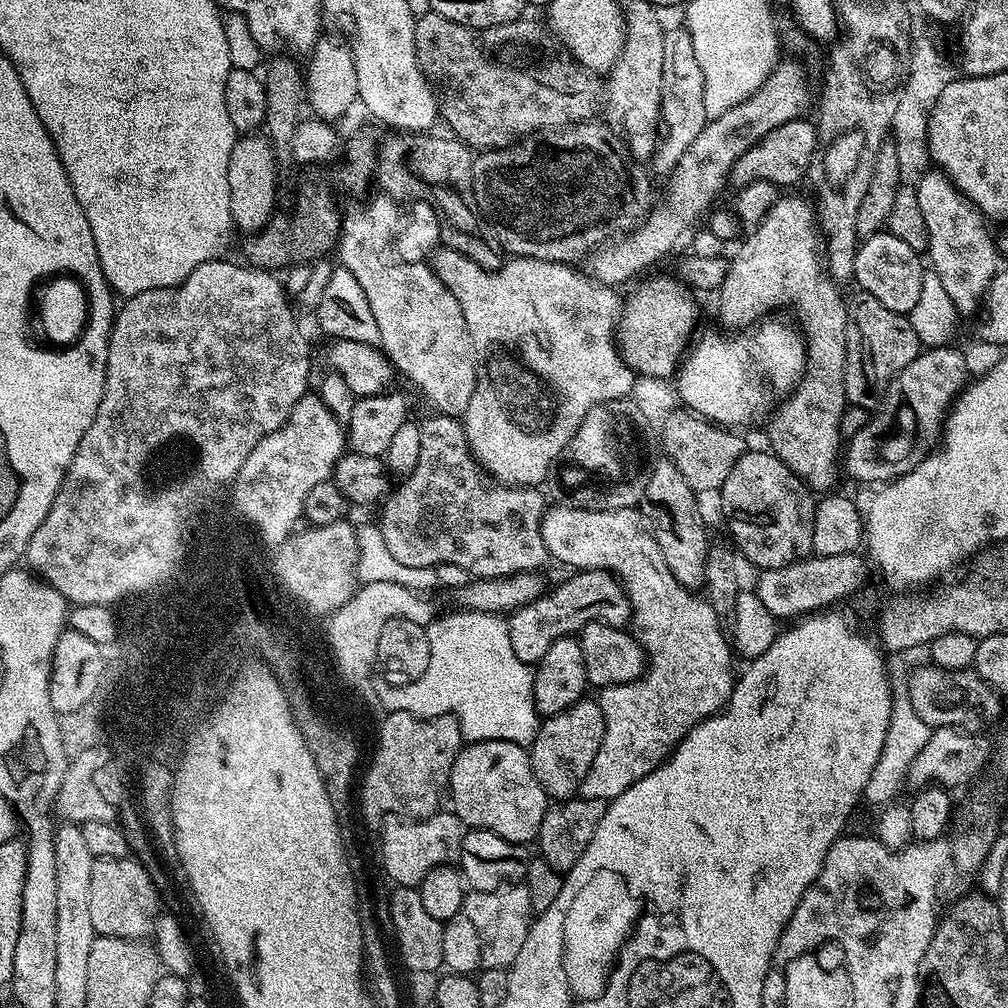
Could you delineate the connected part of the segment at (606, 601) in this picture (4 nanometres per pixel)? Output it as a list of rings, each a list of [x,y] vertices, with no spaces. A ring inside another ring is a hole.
[[[589,568],[569,576],[572,577],[562,581],[553,592],[552,589],[545,591],[534,602],[511,613],[507,621],[510,646],[514,646],[514,652],[524,664],[539,664],[546,650],[550,650],[558,638],[579,633],[590,622],[598,620],[612,628],[624,628],[631,621],[632,605],[628,602],[628,594],[612,573]]]

